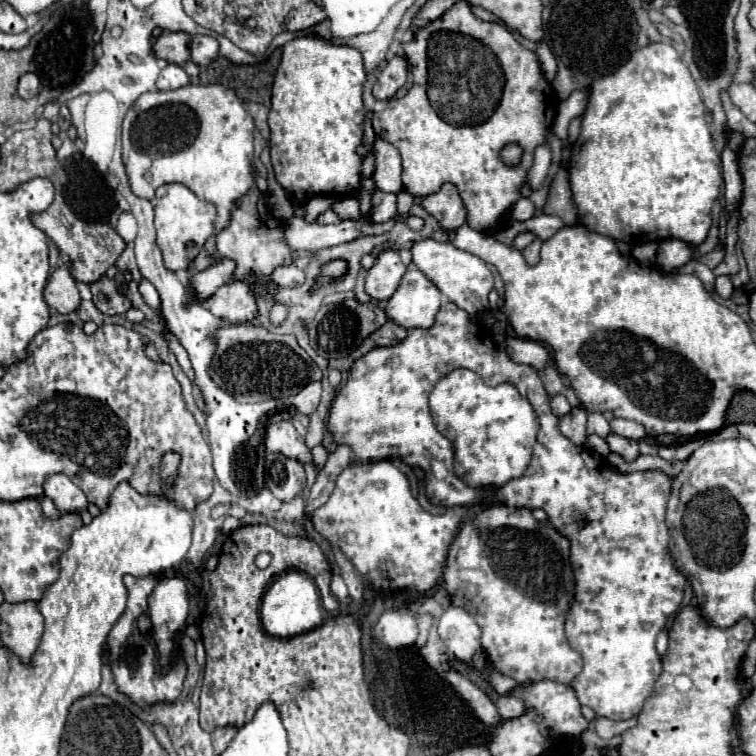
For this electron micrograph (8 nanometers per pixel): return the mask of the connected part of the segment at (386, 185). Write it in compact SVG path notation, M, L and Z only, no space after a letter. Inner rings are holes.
M377 138L373 144L373 154L377 158L377 168L373 178L381 192L399 192L401 190L401 158L399 152L385 140Z

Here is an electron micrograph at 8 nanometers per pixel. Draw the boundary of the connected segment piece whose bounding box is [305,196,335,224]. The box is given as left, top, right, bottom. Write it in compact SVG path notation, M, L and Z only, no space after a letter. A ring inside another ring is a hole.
M315 196L315 198L311 198L309 202L307 202L307 210L305 210L305 220L307 222L315 222L325 210L329 210L331 208L331 204L333 204L335 200L331 198L331 196Z

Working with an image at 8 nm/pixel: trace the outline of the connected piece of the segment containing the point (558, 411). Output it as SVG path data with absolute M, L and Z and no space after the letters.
M555 396L555 398L551 398L551 408L553 408L553 412L555 412L555 416L565 416L567 412L571 412L571 406L569 406L569 402L567 402L567 398L565 396Z

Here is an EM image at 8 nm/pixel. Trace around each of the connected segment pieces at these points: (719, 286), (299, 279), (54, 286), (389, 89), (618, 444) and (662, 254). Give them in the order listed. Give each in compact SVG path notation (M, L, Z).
M717 276L717 280L715 280L715 292L717 292L721 298L729 298L731 292L733 292L731 278L729 278L729 276Z
M289 264L289 266L279 266L277 270L273 270L271 278L273 278L277 284L281 284L281 286L289 286L289 288L293 288L293 286L303 284L305 274L303 274L297 266Z
M67 264L59 266L51 274L45 286L45 302L49 304L51 310L57 310L59 314L71 314L77 310L81 296Z
M395 56L389 60L377 78L377 84L373 86L373 96L377 100L391 98L407 80L407 60L403 56Z
M609 434L605 440L607 440L611 452L623 456L623 460L627 460L627 462L631 462L639 456L639 446L635 440L627 440L627 438L617 436L617 434Z
M663 240L659 244L657 252L657 266L661 266L665 272L673 272L675 268L683 266L691 260L691 246L681 240Z

